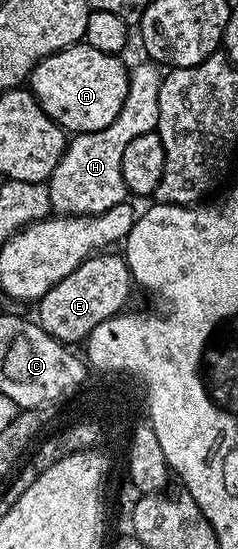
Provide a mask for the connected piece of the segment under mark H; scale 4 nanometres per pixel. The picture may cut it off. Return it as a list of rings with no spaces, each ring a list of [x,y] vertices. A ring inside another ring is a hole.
[[[154,63],[147,65],[131,65],[127,78],[129,79],[129,91],[125,97],[125,103],[113,123],[101,131],[92,133],[76,133],[67,142],[67,149],[63,157],[57,163],[53,175],[46,182],[47,190],[51,196],[51,207],[56,214],[70,215],[72,217],[92,217],[98,213],[109,211],[111,207],[117,207],[123,201],[128,200],[129,192],[125,179],[122,177],[122,156],[125,147],[139,135],[146,132],[156,132],[159,128],[159,92],[164,74],[160,66]]]

